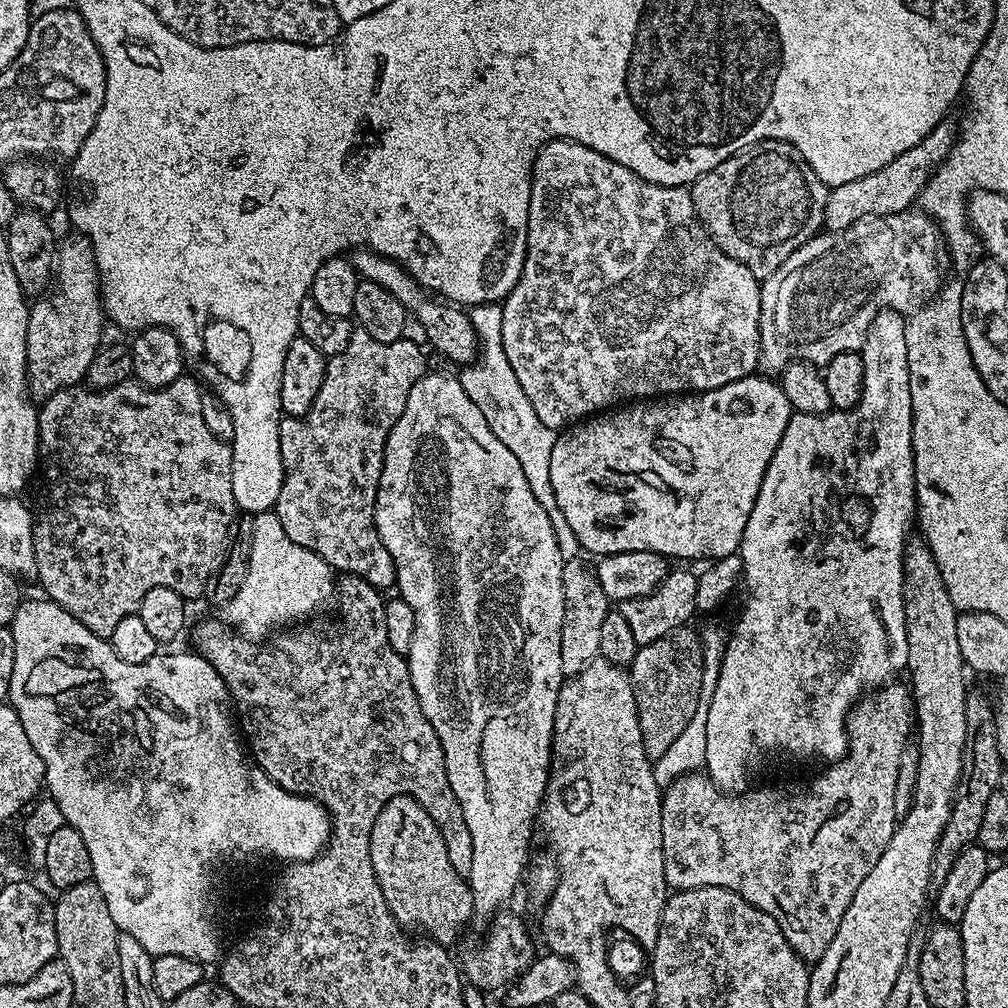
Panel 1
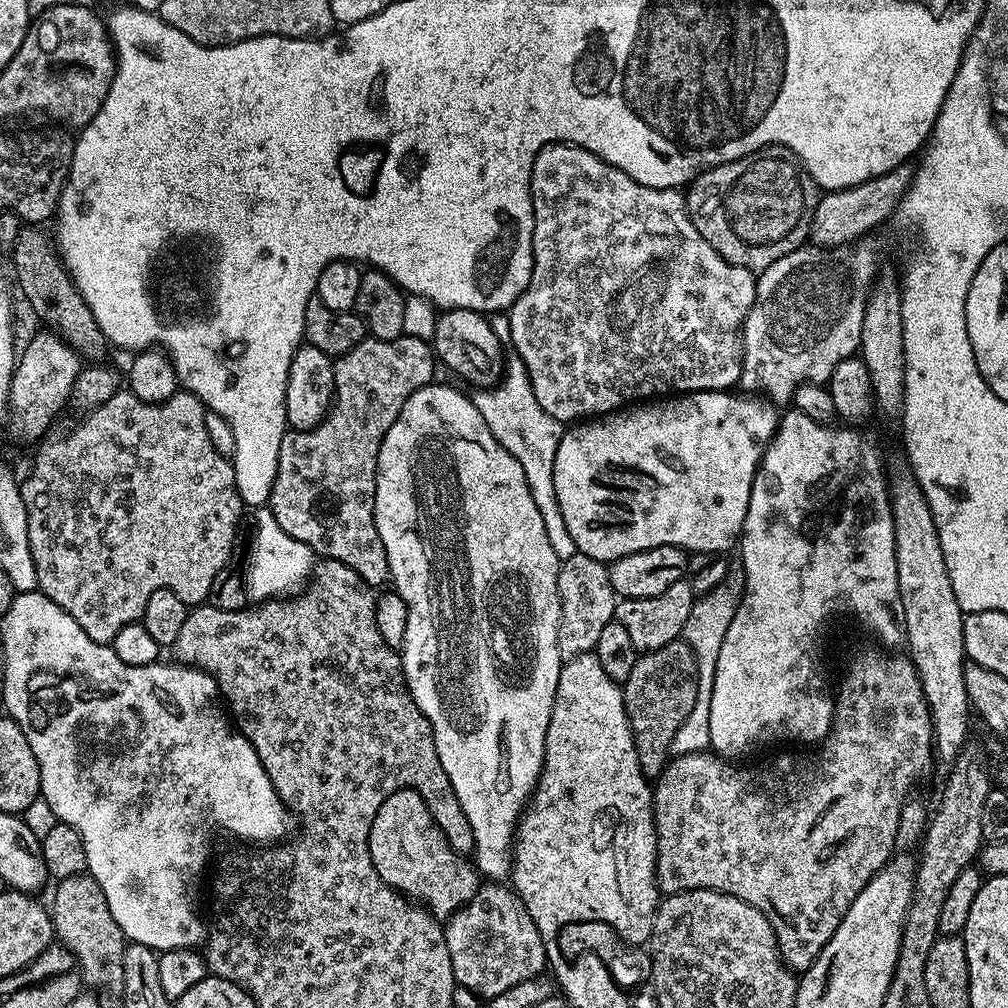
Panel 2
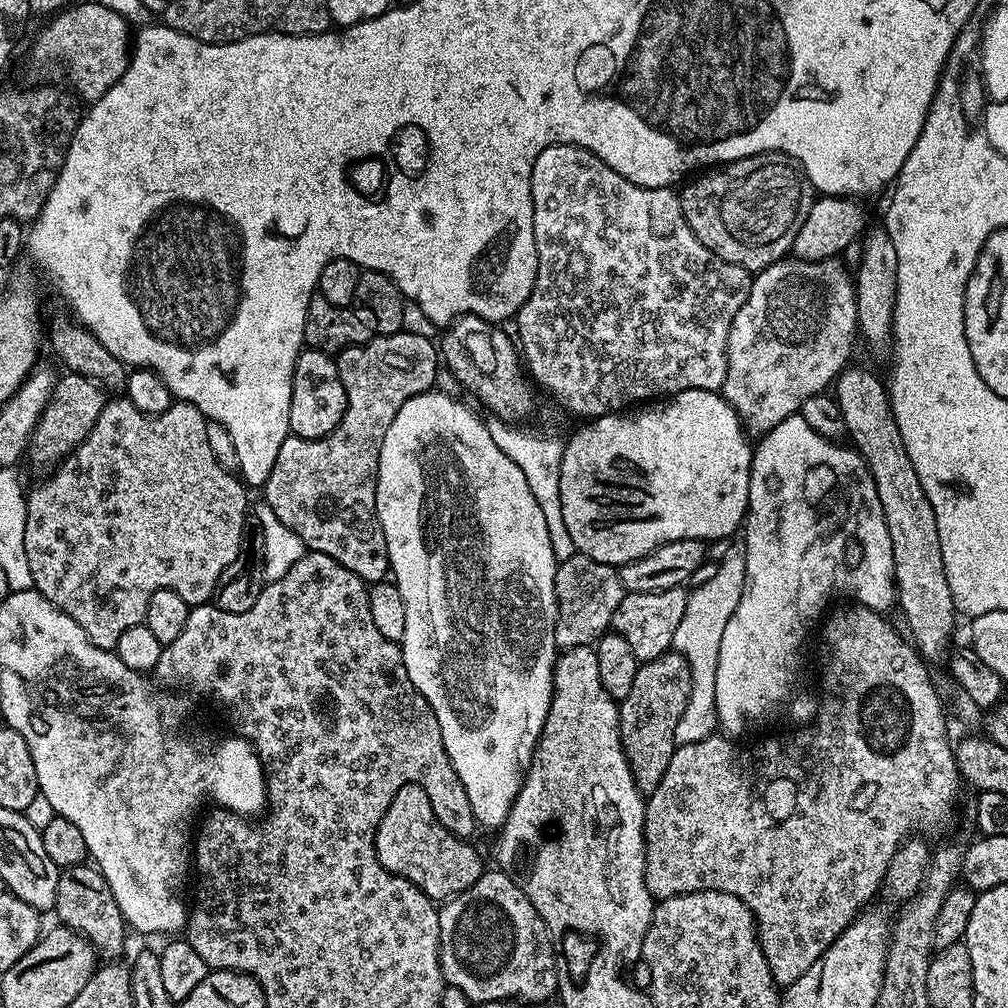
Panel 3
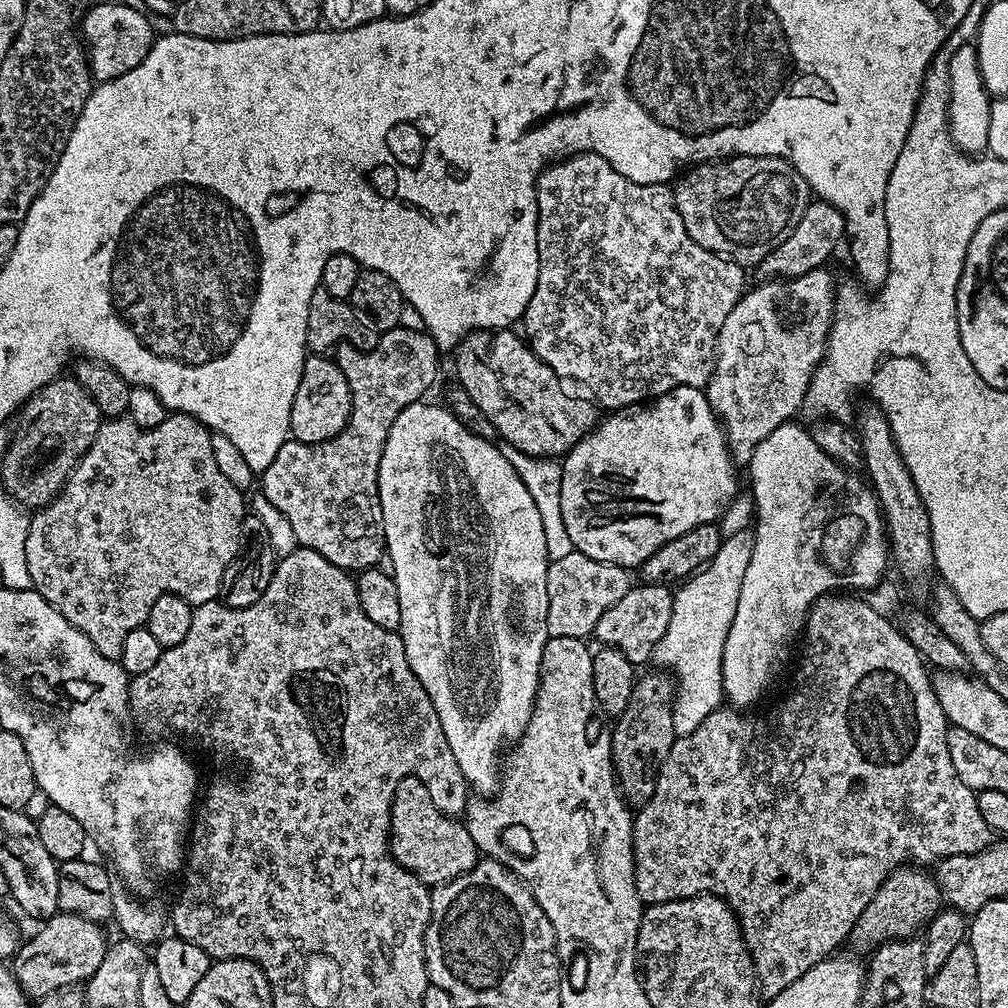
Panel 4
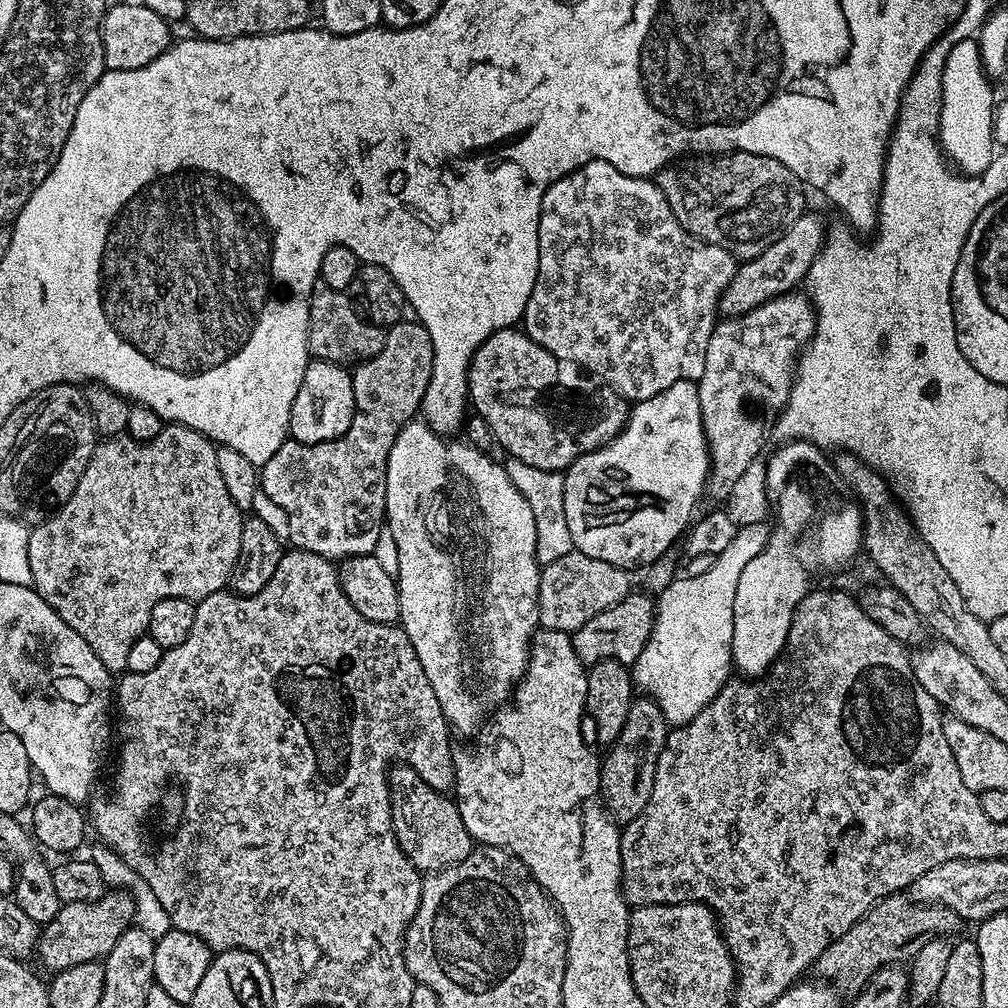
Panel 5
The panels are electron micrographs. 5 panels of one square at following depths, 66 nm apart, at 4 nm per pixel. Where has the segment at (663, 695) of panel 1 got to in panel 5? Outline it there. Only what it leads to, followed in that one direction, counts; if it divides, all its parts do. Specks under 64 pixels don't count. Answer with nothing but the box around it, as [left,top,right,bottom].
[600,698,669,825]

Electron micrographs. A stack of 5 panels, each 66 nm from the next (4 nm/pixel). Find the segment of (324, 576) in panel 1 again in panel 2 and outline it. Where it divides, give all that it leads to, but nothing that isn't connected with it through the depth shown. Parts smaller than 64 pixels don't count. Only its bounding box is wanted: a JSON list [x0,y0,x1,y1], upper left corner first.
[248,506,314,602]

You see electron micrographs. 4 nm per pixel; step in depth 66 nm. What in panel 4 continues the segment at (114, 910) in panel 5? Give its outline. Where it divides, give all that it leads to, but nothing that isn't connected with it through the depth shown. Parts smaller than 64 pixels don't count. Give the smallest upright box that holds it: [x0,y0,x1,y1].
[10,911,110,998]

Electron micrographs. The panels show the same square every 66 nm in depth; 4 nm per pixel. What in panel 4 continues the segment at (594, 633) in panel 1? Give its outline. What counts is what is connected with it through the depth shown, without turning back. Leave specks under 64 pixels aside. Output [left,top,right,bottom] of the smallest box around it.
[546,551,630,640]

